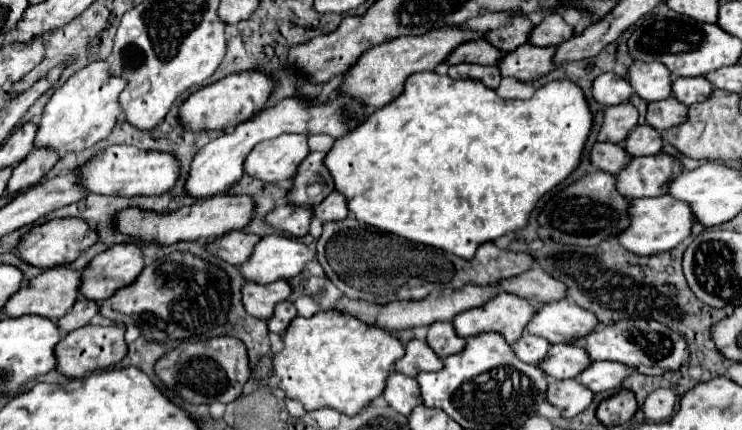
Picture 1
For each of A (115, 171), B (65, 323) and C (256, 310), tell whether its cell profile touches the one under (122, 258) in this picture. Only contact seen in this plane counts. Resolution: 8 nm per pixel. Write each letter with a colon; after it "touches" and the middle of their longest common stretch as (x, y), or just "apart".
A: apart
B: touches (90, 299)
C: apart

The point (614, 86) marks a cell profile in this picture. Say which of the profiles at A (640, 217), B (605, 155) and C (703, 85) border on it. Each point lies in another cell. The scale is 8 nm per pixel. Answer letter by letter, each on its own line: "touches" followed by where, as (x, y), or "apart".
A: apart
B: apart
C: apart

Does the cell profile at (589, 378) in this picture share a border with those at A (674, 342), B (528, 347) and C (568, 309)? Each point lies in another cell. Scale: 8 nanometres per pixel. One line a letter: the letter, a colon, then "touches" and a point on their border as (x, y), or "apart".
A: touches (615, 361)
B: apart
C: apart

